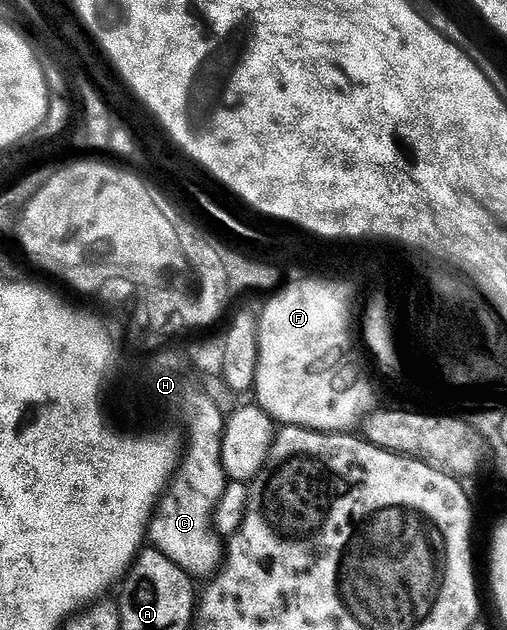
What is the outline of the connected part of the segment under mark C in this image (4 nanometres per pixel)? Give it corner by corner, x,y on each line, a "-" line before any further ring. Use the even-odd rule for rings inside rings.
213,462
209,468
188,468
182,472
169,483
148,525
147,539
151,547
166,554
170,562
177,564
189,576
211,577
222,564
222,536
216,529
215,519
217,504
223,498
226,485
224,466

